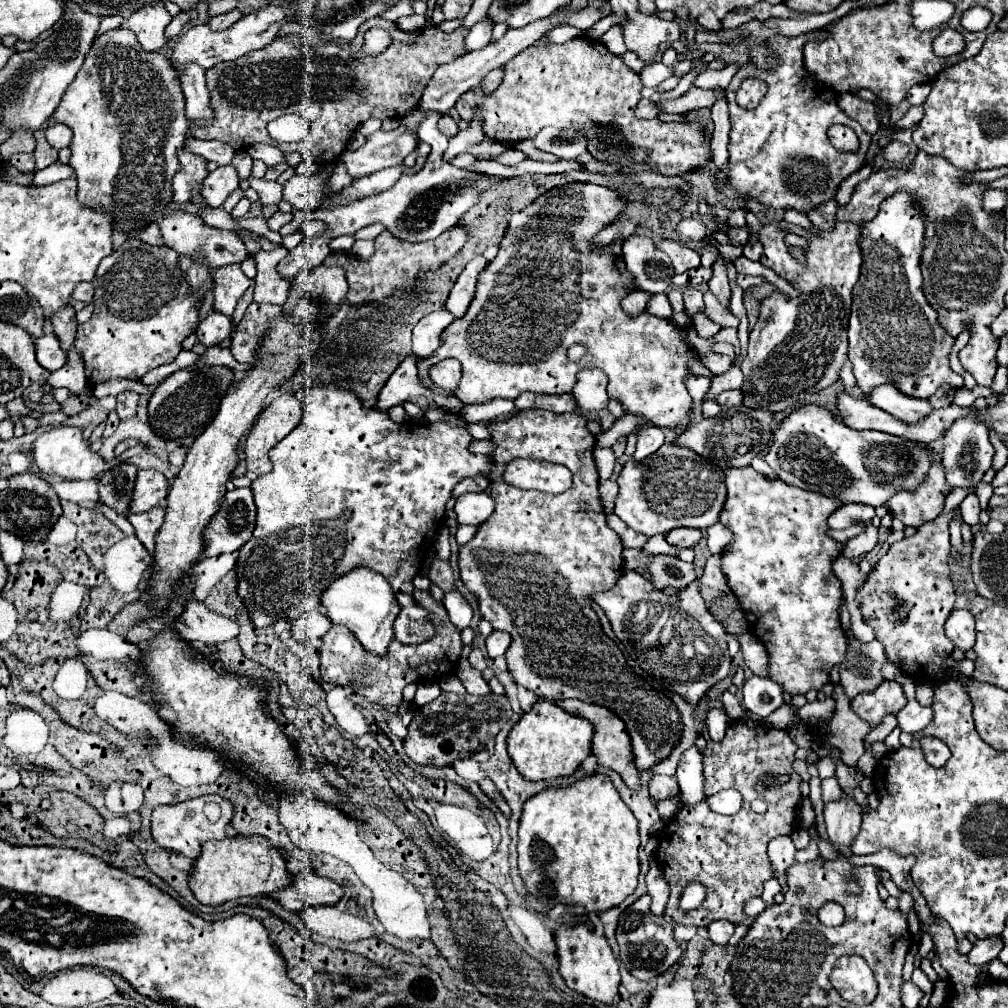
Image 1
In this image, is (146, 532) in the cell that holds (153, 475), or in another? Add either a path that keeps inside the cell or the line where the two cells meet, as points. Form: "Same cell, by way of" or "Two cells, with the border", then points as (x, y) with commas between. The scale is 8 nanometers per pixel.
Two cells, with the border (129, 513), (145, 512), (151, 510), (152, 508), (155, 508), (156, 506), (159, 506)

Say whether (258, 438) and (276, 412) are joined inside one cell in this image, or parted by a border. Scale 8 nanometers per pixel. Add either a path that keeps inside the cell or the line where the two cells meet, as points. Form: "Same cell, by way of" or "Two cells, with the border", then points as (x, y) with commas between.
Same cell, by way of (265, 426)

